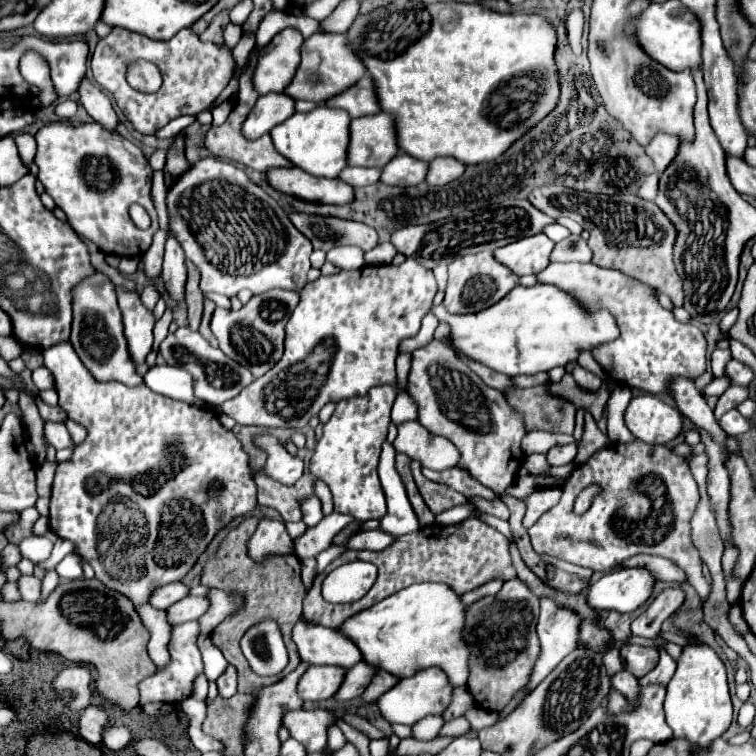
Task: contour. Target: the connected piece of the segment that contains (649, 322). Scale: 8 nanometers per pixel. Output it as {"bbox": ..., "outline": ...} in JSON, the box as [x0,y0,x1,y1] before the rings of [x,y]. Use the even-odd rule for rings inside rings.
{"bbox":[537,263,707,397],"outline":[[[549,263],[537,273],[537,283],[549,283],[573,295],[583,309],[609,309],[619,327],[619,337],[593,347],[593,359],[607,371],[617,385],[637,387],[653,395],[671,397],[675,377],[695,381],[707,371],[707,341],[701,329],[679,323],[671,311],[663,309],[657,291],[617,269],[597,267],[595,263]]]}

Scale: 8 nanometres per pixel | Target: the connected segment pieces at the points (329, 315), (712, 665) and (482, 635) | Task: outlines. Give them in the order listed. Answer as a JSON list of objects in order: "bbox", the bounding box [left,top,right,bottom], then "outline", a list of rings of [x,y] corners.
[{"bbox":[215,259,437,429],"outline":[[[405,259],[401,265],[367,265],[355,271],[339,271],[329,277],[321,275],[317,281],[307,283],[299,293],[301,299],[285,325],[285,353],[281,361],[263,377],[247,385],[235,399],[215,407],[215,413],[229,415],[239,425],[303,429],[323,405],[363,397],[373,385],[393,383],[399,343],[417,335],[423,317],[431,311],[435,293],[437,285],[433,273],[413,259]]]},{"bbox":[665,643,733,755],"outline":[[[697,643],[683,647],[681,657],[677,659],[677,671],[667,685],[665,715],[673,737],[691,743],[691,755],[709,751],[711,743],[729,729],[733,721],[733,705],[725,665],[709,645]]]},{"bbox":[463,579,539,711],"outline":[[[519,579],[503,583],[497,595],[485,595],[465,611],[463,639],[469,649],[467,691],[475,705],[487,711],[501,711],[525,685],[539,655],[535,625],[539,619],[539,599]]]}]

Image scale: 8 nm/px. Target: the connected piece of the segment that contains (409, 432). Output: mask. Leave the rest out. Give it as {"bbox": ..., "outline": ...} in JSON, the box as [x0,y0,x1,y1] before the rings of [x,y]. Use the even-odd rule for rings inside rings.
{"bbox":[393,421,459,469],"outline":[[[419,421],[399,425],[399,435],[393,443],[397,453],[417,459],[427,469],[451,469],[459,463],[459,451],[445,437],[429,435]]]}

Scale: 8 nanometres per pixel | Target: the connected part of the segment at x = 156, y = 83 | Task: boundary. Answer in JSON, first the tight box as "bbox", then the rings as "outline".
{"bbox":[127,63,161,93],"outline":[[[133,63],[129,65],[127,71],[127,83],[137,89],[137,91],[145,91],[145,93],[153,93],[161,87],[161,75],[157,71],[155,65],[151,63]]]}

